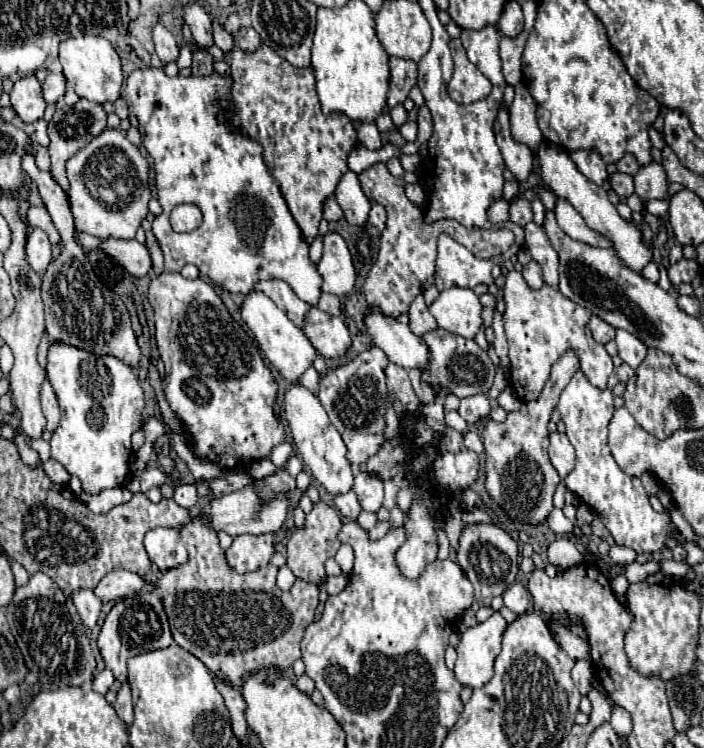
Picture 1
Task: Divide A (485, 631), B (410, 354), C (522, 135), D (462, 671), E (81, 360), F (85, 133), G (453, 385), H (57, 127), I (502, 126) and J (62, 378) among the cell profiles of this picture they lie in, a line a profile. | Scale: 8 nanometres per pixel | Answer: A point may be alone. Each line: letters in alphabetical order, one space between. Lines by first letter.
A D
B
C
E J
F H
G
I

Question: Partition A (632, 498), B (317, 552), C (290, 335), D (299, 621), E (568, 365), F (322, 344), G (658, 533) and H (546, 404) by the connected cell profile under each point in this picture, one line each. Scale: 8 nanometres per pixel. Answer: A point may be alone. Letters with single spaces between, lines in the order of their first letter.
A G
B
C
D
E H
F

